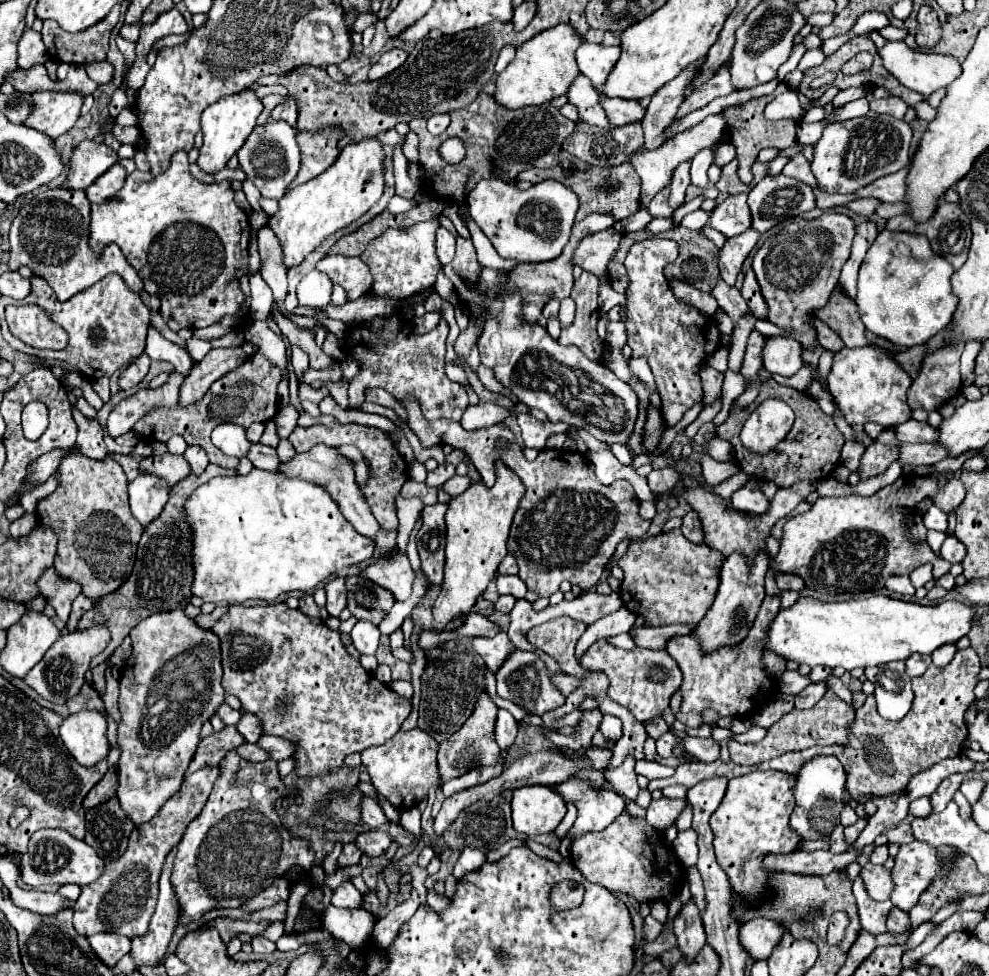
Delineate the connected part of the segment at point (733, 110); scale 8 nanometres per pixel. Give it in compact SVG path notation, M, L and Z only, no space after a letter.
M760 96L760 98L754 98L750 100L748 104L740 104L740 106L730 106L726 108L722 114L726 116L726 138L736 146L736 158L738 158L738 178L744 182L744 184L750 184L752 182L752 164L756 162L756 156L762 148L780 148L780 150L786 150L786 148L792 148L796 144L796 122L794 120L782 120L778 124L772 124L764 118L764 106L772 100L774 96Z

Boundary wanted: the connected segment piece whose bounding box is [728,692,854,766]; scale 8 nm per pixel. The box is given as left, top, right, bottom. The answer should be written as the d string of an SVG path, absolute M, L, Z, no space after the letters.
M826 692L822 696L822 700L814 708L810 708L810 710L794 708L790 714L780 718L760 742L740 744L740 742L732 740L728 744L730 758L736 764L742 764L742 766L754 766L754 764L760 764L764 760L776 758L776 756L780 756L784 752L804 750L804 748L810 748L810 746L842 744L842 742L848 740L848 728L850 728L852 720L854 720L854 706L846 704L844 700L840 700L834 692Z

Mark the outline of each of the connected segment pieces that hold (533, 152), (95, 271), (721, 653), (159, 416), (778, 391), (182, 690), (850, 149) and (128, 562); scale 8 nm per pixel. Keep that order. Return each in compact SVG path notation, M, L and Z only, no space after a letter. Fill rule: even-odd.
M486 92L478 94L478 98L462 108L462 110L454 110L450 112L450 126L440 134L440 136L432 136L426 126L424 126L424 118L416 118L410 122L410 130L416 132L416 136L420 138L418 144L418 152L420 152L420 166L424 168L424 192L428 196L438 196L442 200L450 198L458 204L458 216L460 220L466 224L466 196L470 194L470 190L482 180L482 178L500 178L508 184L512 184L516 180L516 176L522 170L528 168L552 168L558 164L558 152L562 148L562 142L566 140L566 136L576 128L574 122L570 122L568 118L564 118L560 114L558 108L554 108L552 104L542 104L542 106L526 106L522 110L506 110L502 108L492 96L488 96ZM450 136L460 136L464 140L466 146L466 158L458 164L458 166L448 166L440 156L438 156L438 146L450 138Z
M54 188L44 194L32 196L22 212L14 218L10 228L10 270L20 266L30 266L36 274L46 276L56 296L64 302L74 294L94 286L106 274L118 274L134 294L140 294L142 280L136 270L126 262L124 254L116 244L104 248L102 256L96 256L88 246L88 226L90 226L90 202L82 190Z
M766 596L760 612L756 616L756 622L748 634L748 638L732 648L720 648L712 656L700 654L698 642L690 636L674 636L666 642L666 652L678 662L684 680L682 680L682 704L676 714L676 718L690 726L698 728L702 724L702 712L706 708L716 710L722 718L734 716L734 718L746 718L750 712L754 712L760 704L776 696L776 682L766 674L762 664L762 638L766 638L766 626L774 620L774 614L780 610L780 600Z
M252 354L246 358L242 366L236 370L230 370L230 374L224 374L218 378L208 392L204 394L202 400L190 404L190 406L176 406L176 408L166 408L166 406L156 406L150 414L142 416L138 424L134 426L134 432L142 440L158 440L158 442L168 442L174 434L184 436L188 446L200 446L206 450L208 458L212 464L224 466L224 468L236 468L238 460L232 456L222 454L212 442L210 434L218 424L232 422L238 426L248 428L254 422L266 422L272 420L278 412L276 406L276 386L280 382L280 368L272 364L264 354Z
M768 380L768 382L764 382L760 386L760 394L758 394L758 398L752 404L760 404L760 402L764 402L768 398L780 398L780 400L788 402L788 406L796 414L792 430L788 432L788 436L778 446L774 446L774 450L770 454L754 454L754 452L746 450L740 444L738 436L740 436L740 428L742 428L742 408L730 410L728 420L722 426L716 428L716 434L720 438L728 440L734 446L734 454L736 454L736 460L740 464L740 470L750 474L750 476L754 476L760 482L774 480L778 488L788 488L796 480L824 480L826 476L830 476L834 466L838 466L840 450L844 446L844 436L836 428L834 420L828 414L824 414L820 410L820 406L808 394L802 394L802 392L798 392L794 388L780 386L774 380Z
M182 606L170 612L152 614L135 626L129 636L132 640L132 656L128 658L128 666L124 666L118 698L118 748L122 750L122 760L118 764L118 800L134 826L140 826L152 820L162 804L174 796L182 784L184 772L188 770L188 764L194 758L196 746L200 742L200 728L222 704L224 688L220 684L220 640L210 630L198 628L196 622L184 614ZM140 732L148 732L148 744L142 740Z
M868 112L854 120L834 122L824 128L822 138L814 146L812 172L824 192L850 194L886 174L906 168L910 164L910 138L910 126L888 114Z
M70 454L62 460L58 472L60 486L38 504L36 518L60 538L54 568L68 572L82 586L82 594L96 602L118 590L132 574L144 526L130 512L128 480L114 458L92 460L84 454Z

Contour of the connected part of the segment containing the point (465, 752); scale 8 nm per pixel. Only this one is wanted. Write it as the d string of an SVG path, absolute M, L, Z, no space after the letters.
M482 694L476 708L474 708L474 712L472 712L472 716L466 720L466 724L444 742L444 750L440 752L440 778L442 778L442 784L456 778L456 776L462 776L470 768L474 768L474 764L478 764L478 754L480 754L480 764L496 764L498 762L500 746L494 742L496 712L498 712L498 706L490 700L488 694Z

